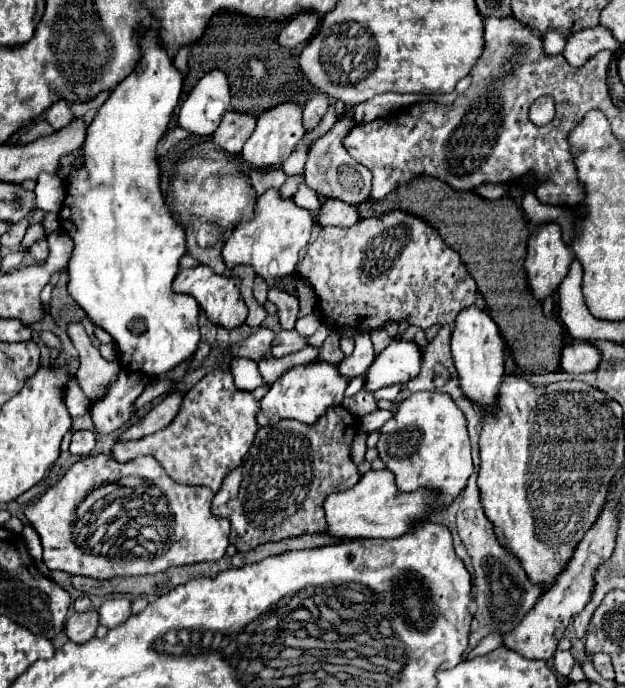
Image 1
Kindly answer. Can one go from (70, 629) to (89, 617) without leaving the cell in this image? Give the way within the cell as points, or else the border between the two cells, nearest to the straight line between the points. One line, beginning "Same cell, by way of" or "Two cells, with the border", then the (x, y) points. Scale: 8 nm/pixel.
Same cell, by way of (81, 626)

